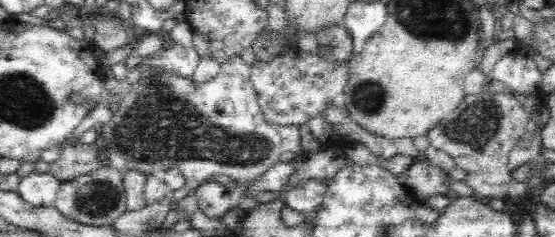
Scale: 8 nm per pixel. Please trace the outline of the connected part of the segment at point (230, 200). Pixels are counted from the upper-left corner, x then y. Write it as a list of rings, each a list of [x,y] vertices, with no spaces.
[[[206,182],[194,190],[199,208],[209,218],[222,218],[229,210],[239,206],[239,200],[251,192],[250,184],[241,185],[231,182],[222,184]]]

